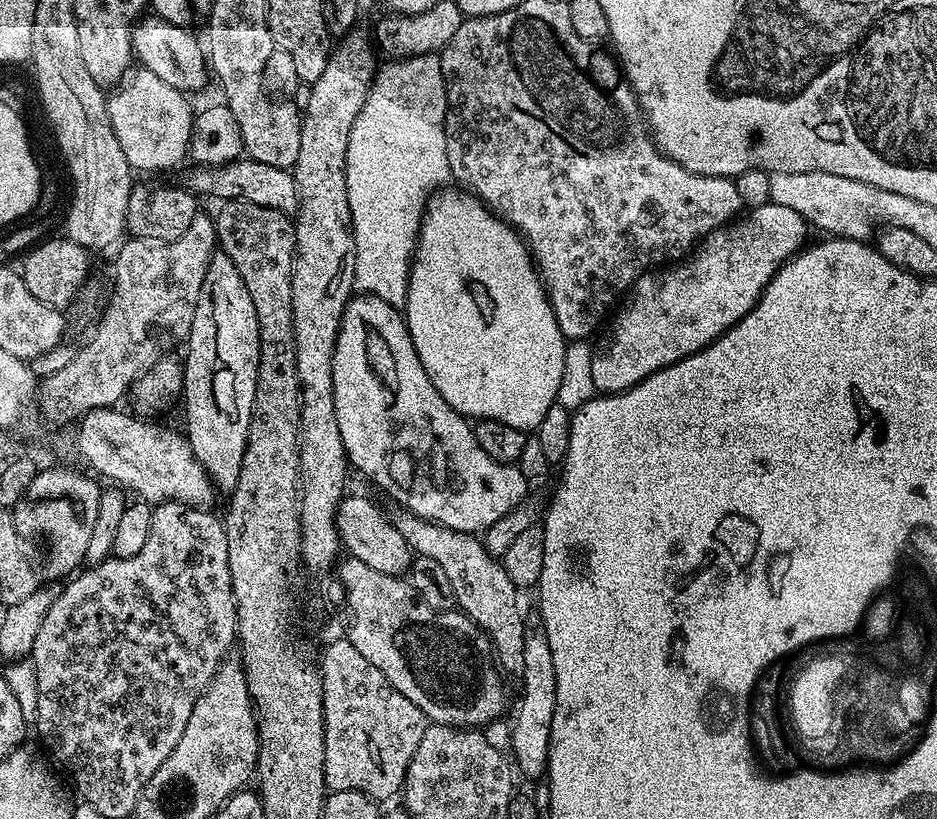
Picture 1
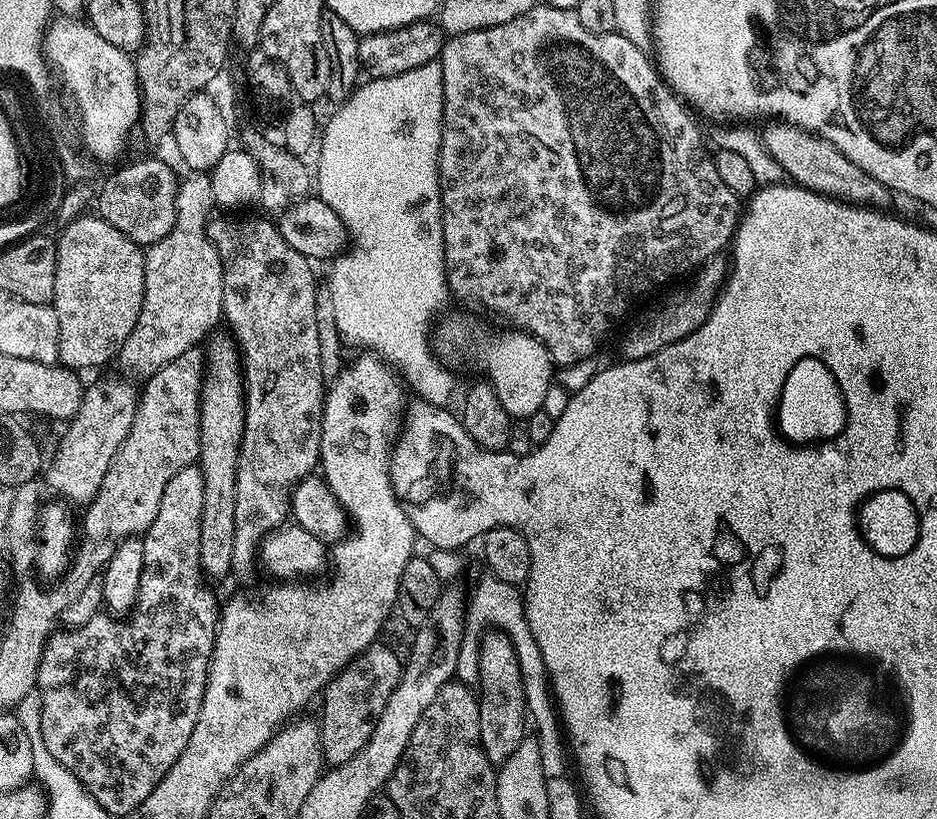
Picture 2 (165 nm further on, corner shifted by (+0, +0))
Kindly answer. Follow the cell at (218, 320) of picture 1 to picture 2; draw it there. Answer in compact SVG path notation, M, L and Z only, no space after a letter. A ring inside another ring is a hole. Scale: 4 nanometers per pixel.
M213 335L206 344L206 375L204 385L200 391L200 458L198 461L198 467L203 475L204 482L202 518L200 519L200 569L203 570L205 577L209 581L220 580L224 575L229 575L232 572L232 563L234 562L234 498L236 497L234 494L234 482L236 481L236 463L240 453L240 439L244 433L244 373L240 366L240 349L236 347L236 342L231 335L215 336Z

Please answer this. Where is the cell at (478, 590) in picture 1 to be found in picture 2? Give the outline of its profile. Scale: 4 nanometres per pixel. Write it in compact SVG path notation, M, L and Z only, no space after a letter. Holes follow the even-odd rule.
M497 630L484 632L480 638L478 666L480 667L478 687L480 745L486 758L490 758L492 765L499 766L504 764L525 740L524 723L528 718L530 719L526 694L523 692L523 675L520 672L519 656L507 632Z

